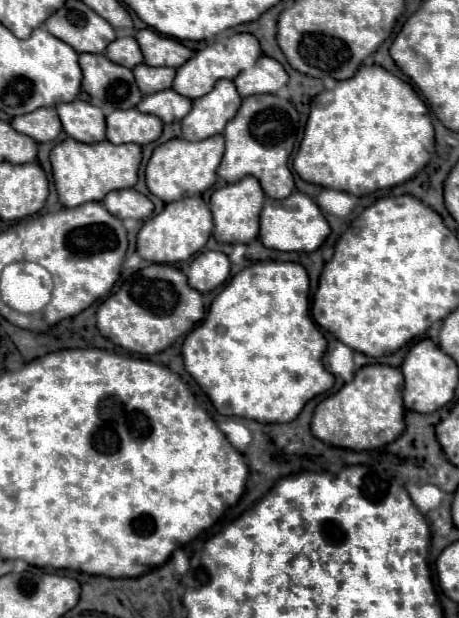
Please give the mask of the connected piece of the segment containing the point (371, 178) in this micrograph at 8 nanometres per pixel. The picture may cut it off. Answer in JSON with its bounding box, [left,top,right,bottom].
[293,65,433,197]

